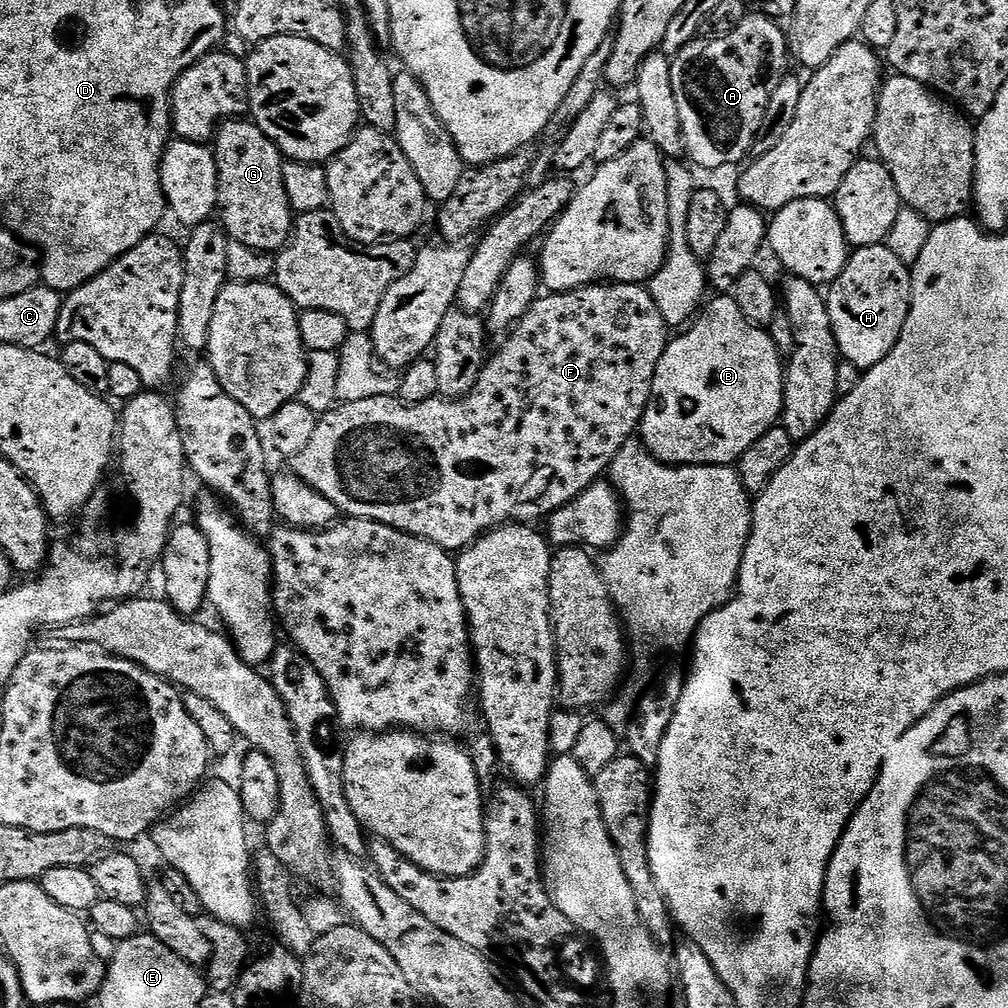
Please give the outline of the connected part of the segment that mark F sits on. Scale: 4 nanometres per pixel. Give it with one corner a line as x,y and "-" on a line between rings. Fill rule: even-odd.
601,282
599,284
587,284
585,288
576,288
572,292
553,292
551,294
541,295
530,306
530,310
526,310
526,314
522,314
522,318
517,324
513,324
510,331
503,337
504,340
500,344
500,349
496,353
494,351
487,357
486,363
481,370
480,377
473,389
460,399
443,399
433,398
426,400
421,404
407,405
399,398
390,396
379,396
378,398
366,398
362,402
350,402
349,404
341,403
339,406
332,408
331,411
325,412
317,419
316,429
313,436
310,438
310,443
307,444
306,450
302,450
302,454
291,457
291,471
296,474
297,478
302,482
309,484
314,490
318,490
318,494
322,494
326,498
330,498
330,502
334,502
334,506
345,517
355,518
357,520
373,520
379,524
385,524
391,528
396,528
399,532
405,532
411,536
417,536
423,540
434,542
438,547
444,549
449,554
459,553
461,550
468,547
469,544
480,539
485,532
490,532
494,528
499,528
505,524
513,522
536,522
532,520
543,521
545,518
557,512
563,504
570,503
577,496
582,495
591,484
597,483
601,479
600,476
609,471
612,466
612,459
622,450
624,444
629,443
637,435
638,429
644,420
644,412
648,408
648,403
652,397
652,383
654,382
654,374
658,370
658,362
662,362
662,354
668,349
670,339
670,326
666,322
666,318
662,316
662,310
658,310
658,302
654,302
651,291
644,284
617,284
615,282

